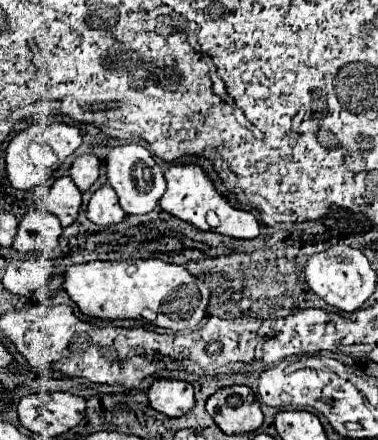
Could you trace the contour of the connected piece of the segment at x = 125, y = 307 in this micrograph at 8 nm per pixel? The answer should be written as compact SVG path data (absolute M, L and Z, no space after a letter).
M141 259L139 265L135 263L135 271L127 269L127 261L89 261L71 265L63 273L63 289L77 303L83 315L101 319L141 319L141 311L149 307L151 311L157 311L157 327L167 327L175 333L183 329L193 329L205 317L205 309L209 303L209 291L207 289L201 291L199 279L195 275L191 275L181 265L165 263L161 259Z

